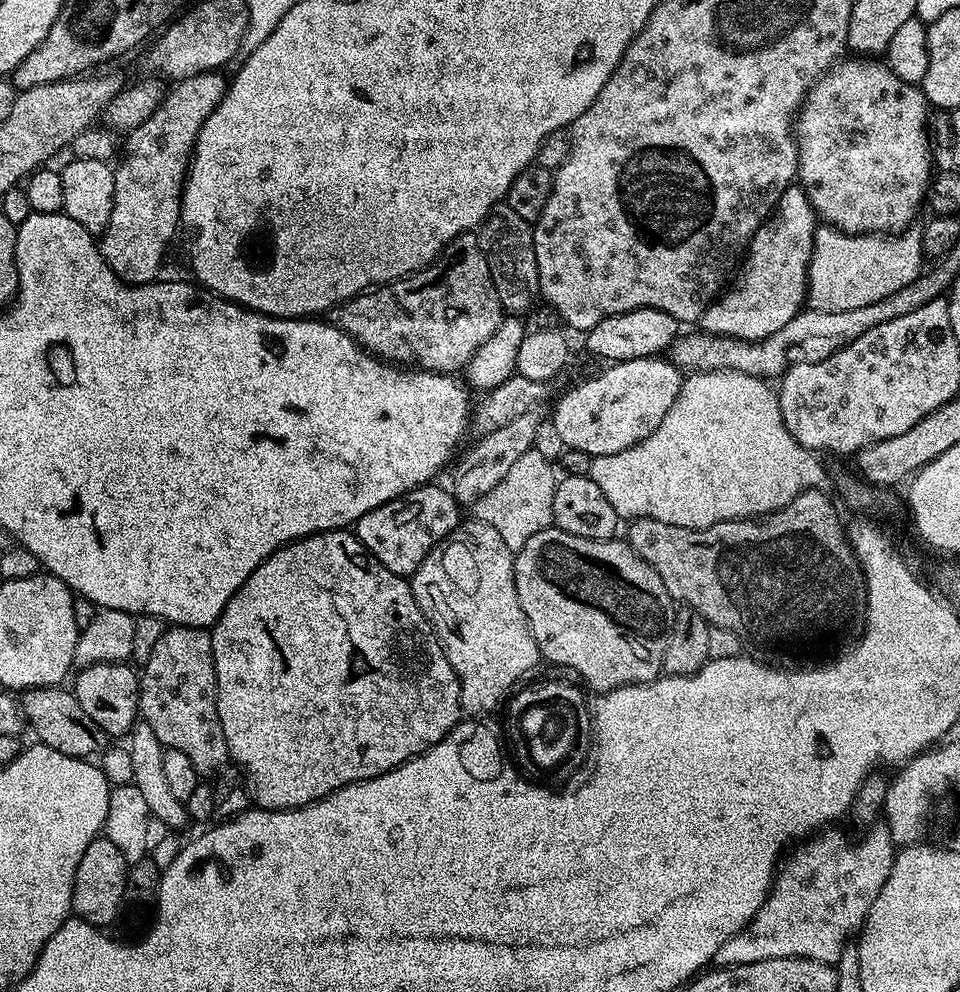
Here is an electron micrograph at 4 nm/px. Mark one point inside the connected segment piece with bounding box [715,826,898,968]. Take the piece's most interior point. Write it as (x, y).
(820, 897)

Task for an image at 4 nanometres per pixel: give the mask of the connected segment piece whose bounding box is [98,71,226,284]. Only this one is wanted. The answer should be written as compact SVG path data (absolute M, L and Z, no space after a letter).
M219 71L203 72L173 83L158 110L154 110L142 126L127 133L125 144L123 141L120 165L117 163L114 168L114 206L110 210L110 222L98 240L102 258L122 282L150 284L161 275L164 251L180 224L180 196L184 192L184 179L188 177L188 166L192 162L192 150L206 118L210 118L213 110L220 105L226 91L226 80L220 75Z

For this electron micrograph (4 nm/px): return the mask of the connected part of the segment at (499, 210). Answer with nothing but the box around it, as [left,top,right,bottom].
[478,206,540,314]

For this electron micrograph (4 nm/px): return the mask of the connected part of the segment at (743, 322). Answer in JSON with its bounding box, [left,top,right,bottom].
[699,186,818,340]

